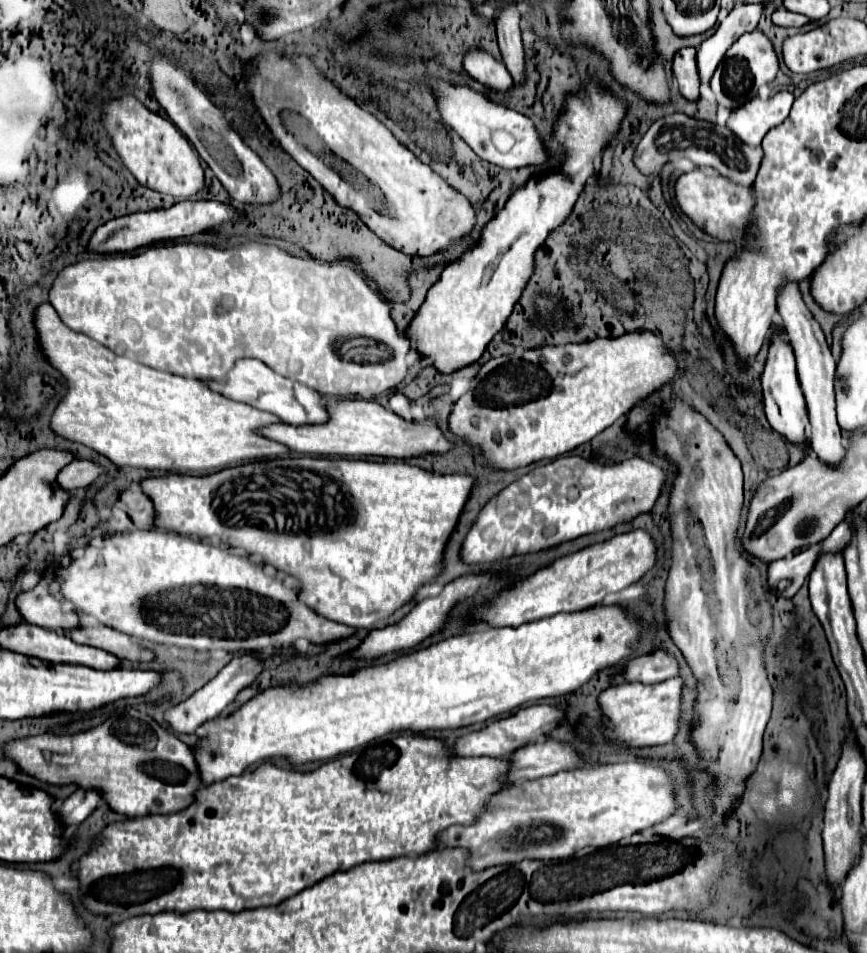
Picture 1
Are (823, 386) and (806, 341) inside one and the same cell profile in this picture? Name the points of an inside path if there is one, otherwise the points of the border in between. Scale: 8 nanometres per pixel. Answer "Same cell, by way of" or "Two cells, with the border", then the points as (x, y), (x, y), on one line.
Same cell, by way of (818, 362)

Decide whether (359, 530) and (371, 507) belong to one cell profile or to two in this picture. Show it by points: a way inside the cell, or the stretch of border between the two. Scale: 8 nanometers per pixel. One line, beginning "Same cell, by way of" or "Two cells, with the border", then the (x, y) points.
Same cell, by way of (366, 534)

